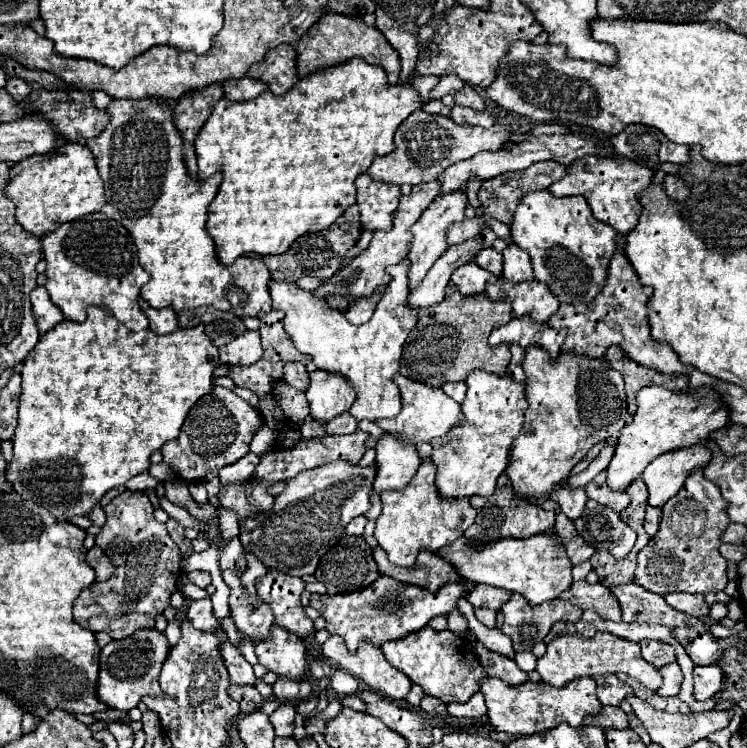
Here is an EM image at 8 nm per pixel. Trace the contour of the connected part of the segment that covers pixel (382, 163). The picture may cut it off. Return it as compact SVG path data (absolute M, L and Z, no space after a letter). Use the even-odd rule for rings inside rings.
M416 110L410 114L396 130L394 136L394 150L386 156L380 156L372 162L368 168L368 174L372 180L380 182L390 182L390 184L422 184L436 180L444 168L468 160L468 156L474 156L476 152L482 150L500 150L502 144L510 140L510 130L508 126L496 122L492 128L480 128L480 126L460 126L454 124L452 118L448 116L432 116L426 114L424 110Z

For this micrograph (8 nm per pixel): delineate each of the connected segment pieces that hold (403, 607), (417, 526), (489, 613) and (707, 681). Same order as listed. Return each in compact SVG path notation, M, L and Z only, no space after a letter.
M380 574L376 582L370 586L348 592L348 594L312 594L310 606L316 610L322 610L322 616L326 618L326 630L330 634L338 634L348 642L348 650L356 652L360 642L370 642L374 646L382 646L388 640L400 640L408 636L410 632L422 630L428 626L428 622L436 616L446 616L456 608L456 602L464 594L464 588L460 584L448 584L440 588L440 592L432 594L424 588L402 584L390 576Z
M422 462L420 470L404 490L384 492L380 500L382 514L376 520L374 538L378 540L380 548L386 550L390 562L404 568L416 566L416 556L422 550L438 552L440 548L458 540L476 518L476 510L470 506L470 500L440 500L440 496L436 496L432 462Z
M474 608L474 614L488 628L496 628L496 612L494 610L490 610L490 608Z
M716 664L694 668L694 694L692 696L696 700L712 698L712 694L720 690L720 684L722 684L722 672L720 668L716 668Z

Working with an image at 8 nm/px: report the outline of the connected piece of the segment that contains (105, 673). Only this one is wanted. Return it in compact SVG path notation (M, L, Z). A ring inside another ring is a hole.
M142 628L124 640L112 640L100 652L100 700L104 700L104 704L108 704L110 708L128 712L136 708L144 696L164 696L158 678L162 664L168 658L168 652L168 638L156 628Z

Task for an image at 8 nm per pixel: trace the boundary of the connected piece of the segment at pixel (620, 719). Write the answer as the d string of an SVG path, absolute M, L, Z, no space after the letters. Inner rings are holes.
M604 706L600 710L600 716L594 716L594 718L588 718L584 720L584 724L592 724L592 726L600 726L604 730L608 728L616 728L616 730L624 730L628 728L628 716L622 708L616 708L616 706Z

